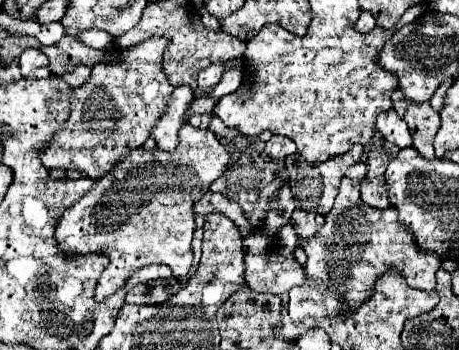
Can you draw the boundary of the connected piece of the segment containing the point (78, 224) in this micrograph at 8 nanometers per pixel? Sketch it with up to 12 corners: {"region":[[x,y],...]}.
{"region":[[181,127],[59,219],[59,247],[135,269],[193,263],[191,205],[231,155]]}

